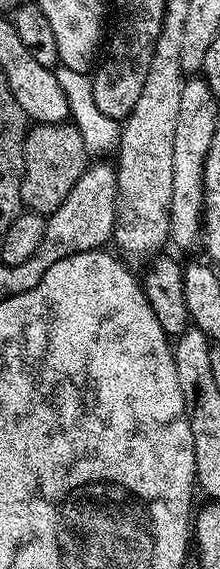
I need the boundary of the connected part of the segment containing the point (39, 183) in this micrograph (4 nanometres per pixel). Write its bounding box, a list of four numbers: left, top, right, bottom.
[21,121,89,217]

